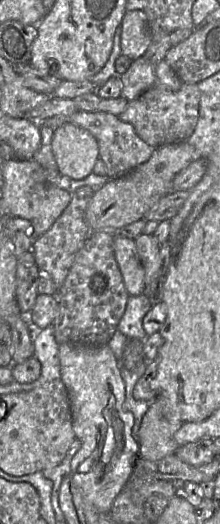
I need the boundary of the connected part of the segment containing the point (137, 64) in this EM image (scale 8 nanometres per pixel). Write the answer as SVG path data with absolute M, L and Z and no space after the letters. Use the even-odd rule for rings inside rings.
M143 56L132 60L129 69L120 78L123 83L121 97L132 101L156 84L156 66Z

